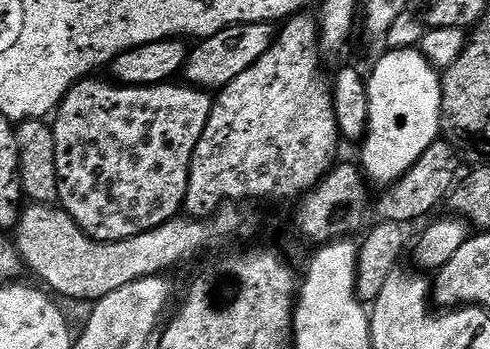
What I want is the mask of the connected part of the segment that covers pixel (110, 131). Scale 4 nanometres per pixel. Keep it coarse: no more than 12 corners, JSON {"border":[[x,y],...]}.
{"border":[[73,85],[58,205],[95,241],[184,209],[213,98]]}

